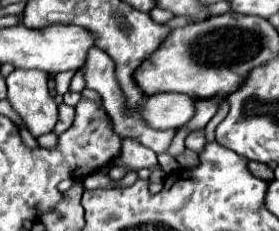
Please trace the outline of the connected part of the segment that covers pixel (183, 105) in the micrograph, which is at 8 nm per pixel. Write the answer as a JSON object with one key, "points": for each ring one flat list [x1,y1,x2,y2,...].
{"points":[[181,93,149,95,141,103,141,119,153,129,175,129,193,117,193,103,189,95]]}

